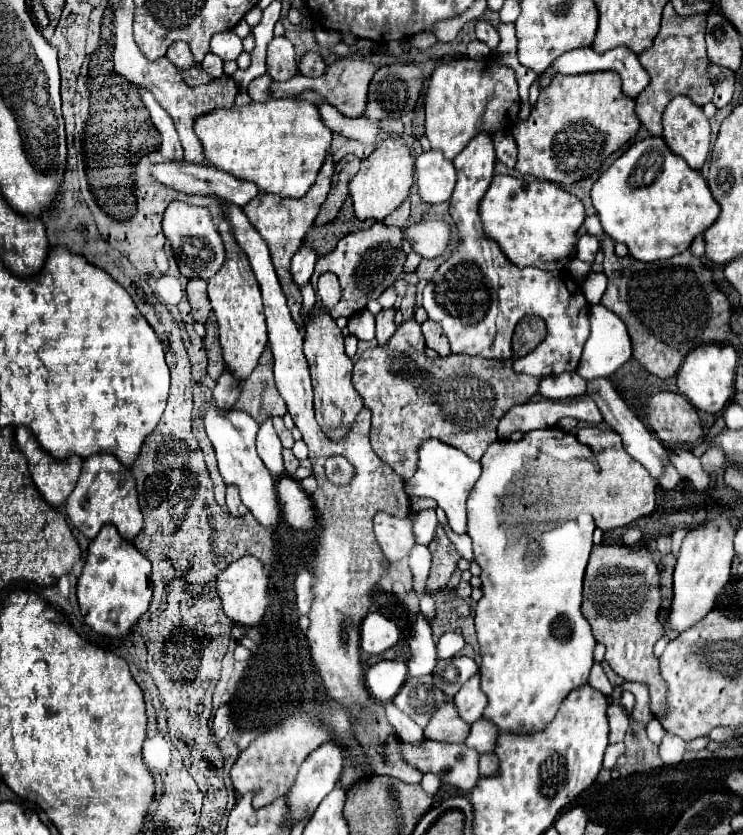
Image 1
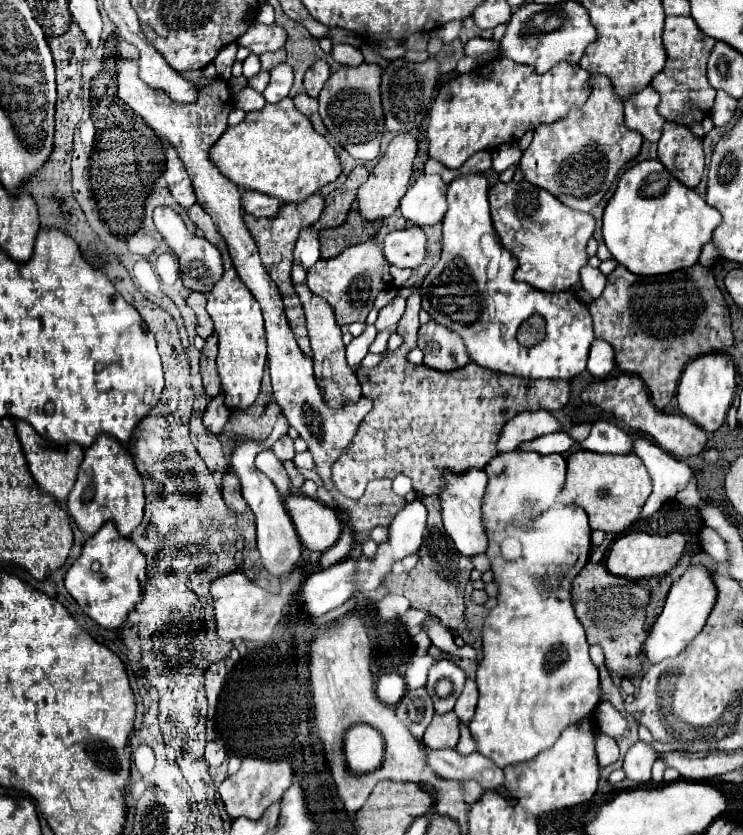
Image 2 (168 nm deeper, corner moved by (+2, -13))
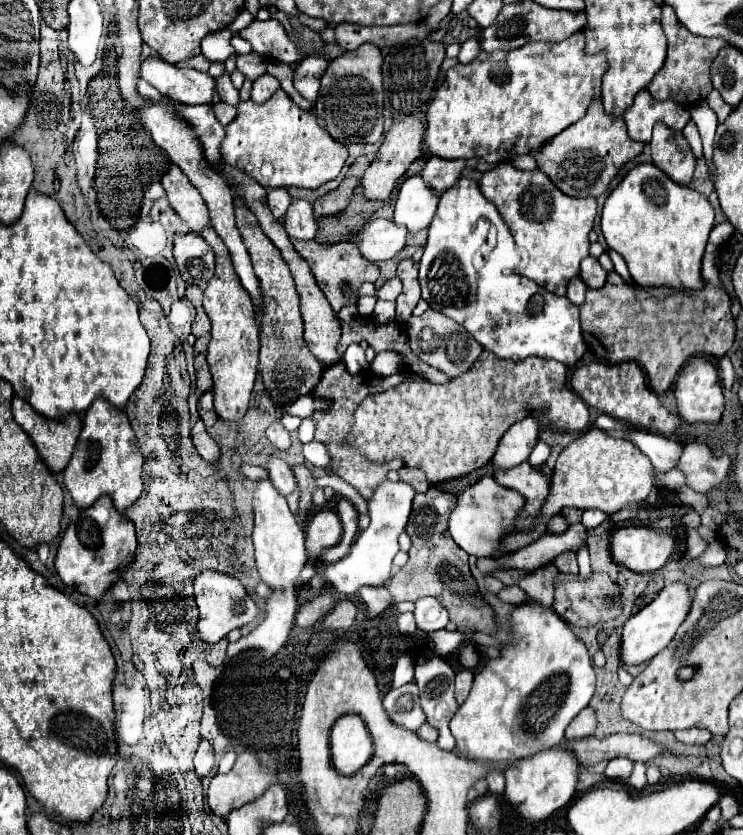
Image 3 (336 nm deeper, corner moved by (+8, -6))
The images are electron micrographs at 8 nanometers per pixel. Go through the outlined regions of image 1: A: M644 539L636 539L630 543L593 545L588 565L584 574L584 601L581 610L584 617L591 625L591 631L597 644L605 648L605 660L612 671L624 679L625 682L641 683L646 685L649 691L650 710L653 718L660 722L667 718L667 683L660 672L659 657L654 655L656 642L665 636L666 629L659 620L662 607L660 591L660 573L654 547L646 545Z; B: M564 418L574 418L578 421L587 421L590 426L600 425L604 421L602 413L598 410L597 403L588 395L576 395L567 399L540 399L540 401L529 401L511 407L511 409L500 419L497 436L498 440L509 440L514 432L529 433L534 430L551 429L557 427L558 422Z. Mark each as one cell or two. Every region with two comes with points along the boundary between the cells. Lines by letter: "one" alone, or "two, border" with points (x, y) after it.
A: one
B: one

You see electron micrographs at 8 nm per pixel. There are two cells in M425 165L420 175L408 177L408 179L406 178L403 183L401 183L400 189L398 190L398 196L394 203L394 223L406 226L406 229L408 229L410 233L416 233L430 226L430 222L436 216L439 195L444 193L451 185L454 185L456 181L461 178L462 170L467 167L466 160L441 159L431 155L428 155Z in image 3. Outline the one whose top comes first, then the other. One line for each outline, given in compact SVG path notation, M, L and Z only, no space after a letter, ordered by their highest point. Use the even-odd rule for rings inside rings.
M428 155L425 165L424 170L421 171L421 176L428 186L436 192L437 196L454 185L461 178L462 170L467 167L466 160L441 159L431 155Z
M420 175L406 178L401 183L394 203L394 223L406 226L408 232L427 229L436 216L439 196Z

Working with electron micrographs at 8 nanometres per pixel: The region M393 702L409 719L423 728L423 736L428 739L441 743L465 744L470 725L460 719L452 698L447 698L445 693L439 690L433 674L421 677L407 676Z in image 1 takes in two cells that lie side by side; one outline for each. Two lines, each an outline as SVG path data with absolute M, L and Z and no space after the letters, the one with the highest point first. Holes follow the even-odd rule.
M430 674L421 677L407 676L393 702L409 719L425 728L446 698L445 693L439 690L433 674Z
M446 698L423 728L423 736L441 743L465 744L468 733L470 725L460 719L452 698Z

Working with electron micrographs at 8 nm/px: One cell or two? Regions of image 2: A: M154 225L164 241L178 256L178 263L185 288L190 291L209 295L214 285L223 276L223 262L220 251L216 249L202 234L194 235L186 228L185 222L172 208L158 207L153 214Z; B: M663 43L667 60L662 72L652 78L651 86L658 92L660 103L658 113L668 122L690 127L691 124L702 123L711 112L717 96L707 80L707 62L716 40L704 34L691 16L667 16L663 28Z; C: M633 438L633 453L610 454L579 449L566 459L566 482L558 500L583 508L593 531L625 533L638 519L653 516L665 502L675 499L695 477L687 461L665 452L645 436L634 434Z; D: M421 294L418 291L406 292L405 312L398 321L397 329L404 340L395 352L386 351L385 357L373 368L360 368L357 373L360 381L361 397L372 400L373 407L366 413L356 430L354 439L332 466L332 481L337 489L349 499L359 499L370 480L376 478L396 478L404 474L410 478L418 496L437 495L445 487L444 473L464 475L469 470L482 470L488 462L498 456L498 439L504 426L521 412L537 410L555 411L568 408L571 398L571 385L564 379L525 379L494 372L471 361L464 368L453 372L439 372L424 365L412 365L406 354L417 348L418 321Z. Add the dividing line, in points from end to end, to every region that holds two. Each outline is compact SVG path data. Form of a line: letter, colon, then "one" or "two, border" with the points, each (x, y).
A: one
B: one
C: two, border (633, 452), (643, 463), (652, 482), (651, 492), (643, 503), (638, 515), (639, 518)
D: one

